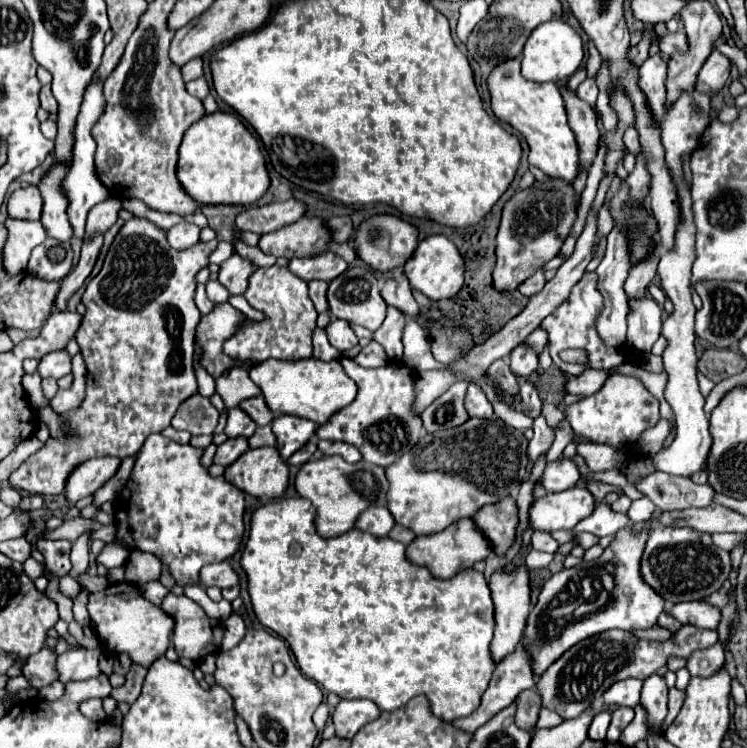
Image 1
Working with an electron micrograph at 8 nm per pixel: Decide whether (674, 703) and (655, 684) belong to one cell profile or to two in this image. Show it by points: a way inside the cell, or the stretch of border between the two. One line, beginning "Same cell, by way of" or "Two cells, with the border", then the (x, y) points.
Two cells, with the border (656, 729), (663, 724), (663, 721), (666, 719), (668, 713), (667, 705), (669, 688)

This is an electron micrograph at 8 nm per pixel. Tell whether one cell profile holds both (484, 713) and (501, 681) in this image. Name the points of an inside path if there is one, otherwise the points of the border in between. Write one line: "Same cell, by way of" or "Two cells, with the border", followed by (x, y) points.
Same cell, by way of (503, 702)

